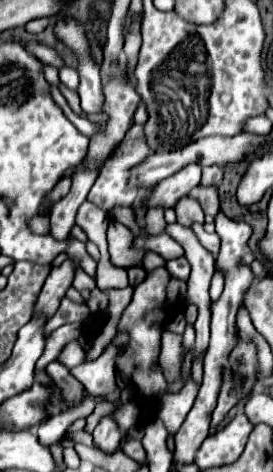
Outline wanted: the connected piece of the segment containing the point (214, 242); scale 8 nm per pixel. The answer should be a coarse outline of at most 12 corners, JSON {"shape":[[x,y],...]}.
{"shape":[[193,226],[201,246],[213,256],[218,253],[221,240],[217,234],[207,234],[203,226]]}

